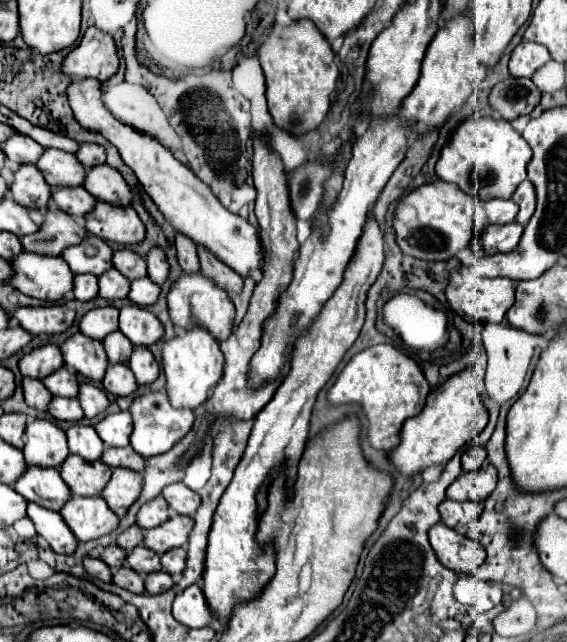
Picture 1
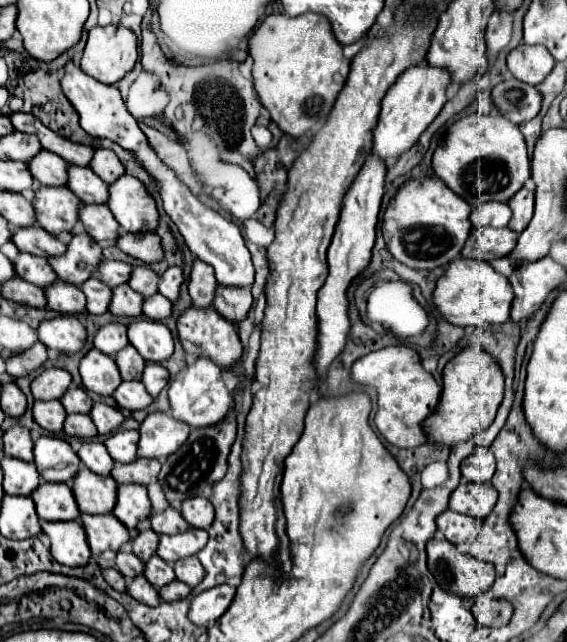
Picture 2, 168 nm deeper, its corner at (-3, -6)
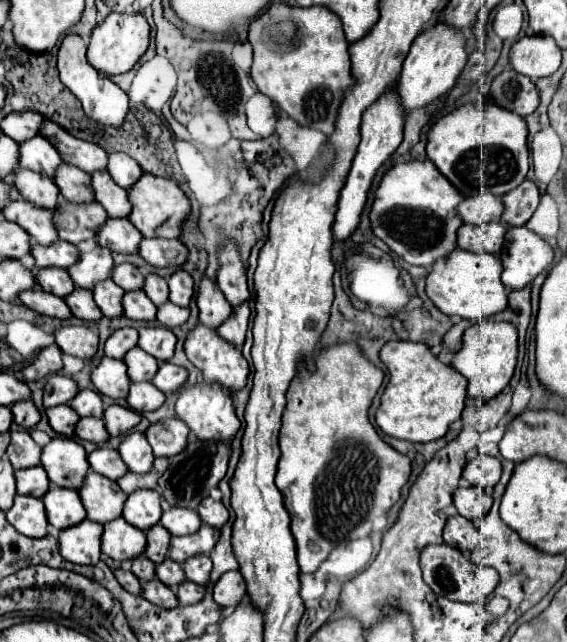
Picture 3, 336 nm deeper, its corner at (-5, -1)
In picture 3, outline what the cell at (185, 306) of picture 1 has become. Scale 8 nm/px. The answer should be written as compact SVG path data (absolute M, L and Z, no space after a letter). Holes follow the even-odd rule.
M197 323L195 329L185 339L185 353L187 353L187 359L199 371L203 371L205 381L217 381L223 387L227 387L229 391L237 391L237 389L245 387L245 381L249 377L249 367L247 367L247 361L243 357L243 353L235 345L221 339L215 329L203 327L201 323Z

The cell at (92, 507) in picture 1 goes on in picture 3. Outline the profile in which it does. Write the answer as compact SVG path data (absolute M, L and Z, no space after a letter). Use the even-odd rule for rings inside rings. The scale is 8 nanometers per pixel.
M117 517L103 525L101 551L115 561L125 561L143 553L147 545L145 531L129 525L123 517Z

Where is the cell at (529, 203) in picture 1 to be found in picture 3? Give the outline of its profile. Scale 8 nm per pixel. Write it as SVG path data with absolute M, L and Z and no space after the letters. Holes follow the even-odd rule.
M525 179L519 187L505 193L501 201L505 203L505 213L501 221L513 227L523 227L533 217L539 205L539 189L533 181Z

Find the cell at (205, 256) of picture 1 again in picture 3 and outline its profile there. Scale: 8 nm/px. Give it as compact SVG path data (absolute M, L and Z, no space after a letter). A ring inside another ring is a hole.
M243 301L237 307L233 307L231 315L217 327L217 333L225 339L231 341L231 345L237 345L241 349L243 341L245 341L245 333L247 333L247 323L249 323L249 303Z

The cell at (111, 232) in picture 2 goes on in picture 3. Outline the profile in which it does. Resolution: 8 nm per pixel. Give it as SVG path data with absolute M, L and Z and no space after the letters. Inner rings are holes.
M107 217L97 229L97 241L115 253L137 253L143 235L127 221L127 217Z

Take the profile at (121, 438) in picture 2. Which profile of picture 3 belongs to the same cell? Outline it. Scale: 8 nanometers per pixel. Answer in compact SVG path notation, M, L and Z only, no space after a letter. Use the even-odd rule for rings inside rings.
M139 431L127 433L117 451L119 451L121 459L125 461L125 465L129 467L129 471L147 473L147 469L151 469L153 453L151 453L151 447L143 433L139 433Z

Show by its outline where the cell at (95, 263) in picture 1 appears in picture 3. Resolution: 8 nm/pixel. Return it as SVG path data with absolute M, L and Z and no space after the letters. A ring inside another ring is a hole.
M121 263L121 265L115 265L113 271L111 271L111 279L123 287L125 291L131 291L131 289L141 289L143 287L143 275L137 271L135 265L131 263Z

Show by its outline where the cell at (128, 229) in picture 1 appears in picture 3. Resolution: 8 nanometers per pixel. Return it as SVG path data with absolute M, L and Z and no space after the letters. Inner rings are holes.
M143 239L139 255L153 267L179 267L187 259L187 247L177 239Z

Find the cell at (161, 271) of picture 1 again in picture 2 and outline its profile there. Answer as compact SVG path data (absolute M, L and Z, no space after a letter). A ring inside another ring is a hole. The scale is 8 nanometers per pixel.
M167 268L165 272L163 272L163 276L161 276L161 280L159 280L159 292L167 298L167 300L171 300L173 304L177 302L177 298L179 298L179 288L181 288L181 284L183 284L183 272L181 272L181 268Z

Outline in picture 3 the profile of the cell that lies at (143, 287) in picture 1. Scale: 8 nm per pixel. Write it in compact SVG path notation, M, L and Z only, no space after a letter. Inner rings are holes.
M171 301L163 303L161 307L157 307L157 321L163 325L163 327L179 327L187 321L189 317L189 309L185 307L179 307L179 305L173 305Z

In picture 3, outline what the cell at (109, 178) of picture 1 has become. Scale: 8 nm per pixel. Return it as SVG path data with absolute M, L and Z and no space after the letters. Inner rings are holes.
M143 173L141 179L129 189L129 201L131 201L129 221L141 231L143 237L165 237L165 239L179 237L181 223L189 215L189 199L177 187L175 181Z

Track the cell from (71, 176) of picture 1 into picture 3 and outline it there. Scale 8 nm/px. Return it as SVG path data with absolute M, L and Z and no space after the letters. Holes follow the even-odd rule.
M95 171L91 173L91 187L95 193L95 201L99 201L103 205L103 209L107 211L107 215L111 217L127 217L127 213L131 211L131 203L127 201L127 191L119 185L115 185L115 181L111 179L111 175L107 171Z

